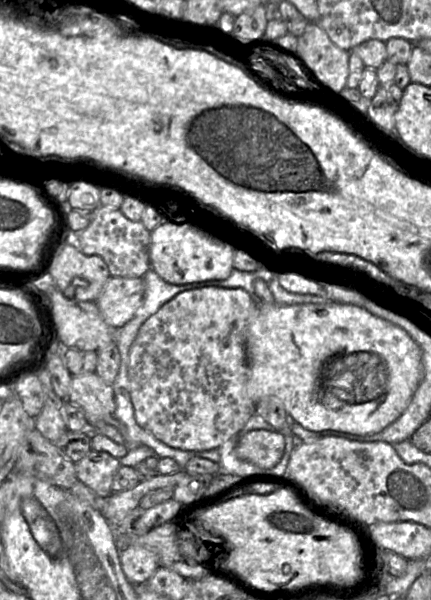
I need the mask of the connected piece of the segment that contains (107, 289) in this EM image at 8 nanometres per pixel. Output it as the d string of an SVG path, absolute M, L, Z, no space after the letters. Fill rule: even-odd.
M112 277L106 282L96 305L104 321L113 329L121 329L143 303L143 278Z

